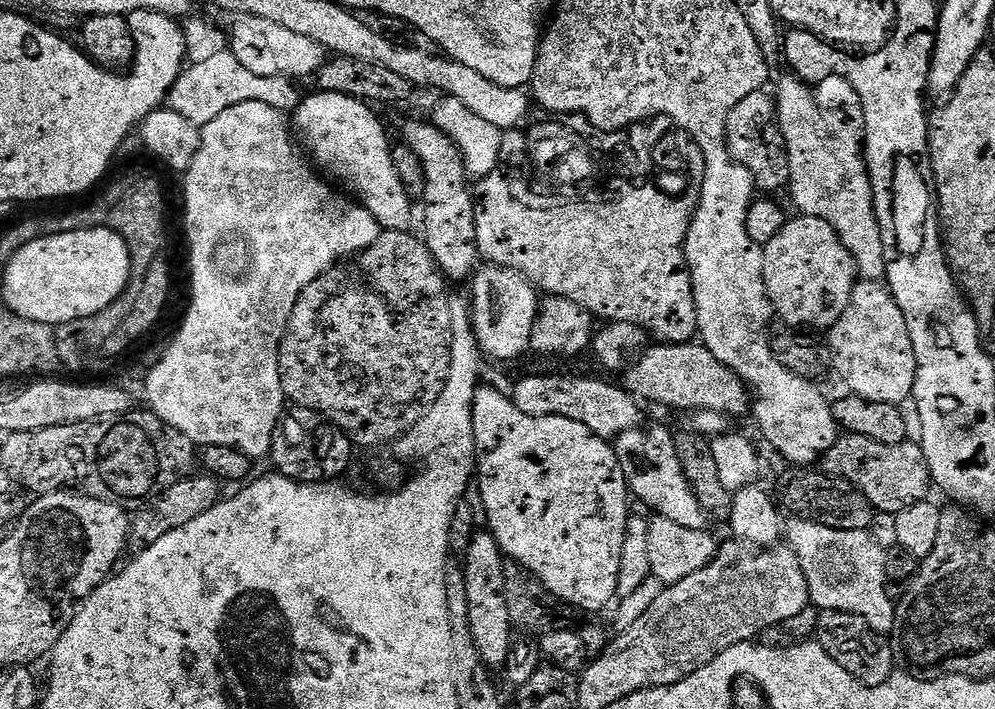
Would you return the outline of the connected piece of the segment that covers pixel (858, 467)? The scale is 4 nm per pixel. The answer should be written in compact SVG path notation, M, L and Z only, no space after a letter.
M841 435L824 457L825 469L840 479L848 480L867 495L877 513L903 515L921 502L927 501L934 490L931 466L921 443L908 440L903 444L876 442L865 435Z

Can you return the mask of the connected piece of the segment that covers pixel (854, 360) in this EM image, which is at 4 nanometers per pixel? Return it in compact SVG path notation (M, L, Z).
M880 282L857 283L852 301L842 318L830 329L836 352L848 363L852 375L851 391L870 402L903 405L911 401L918 373L916 348L912 345L912 332L908 320L896 300Z

